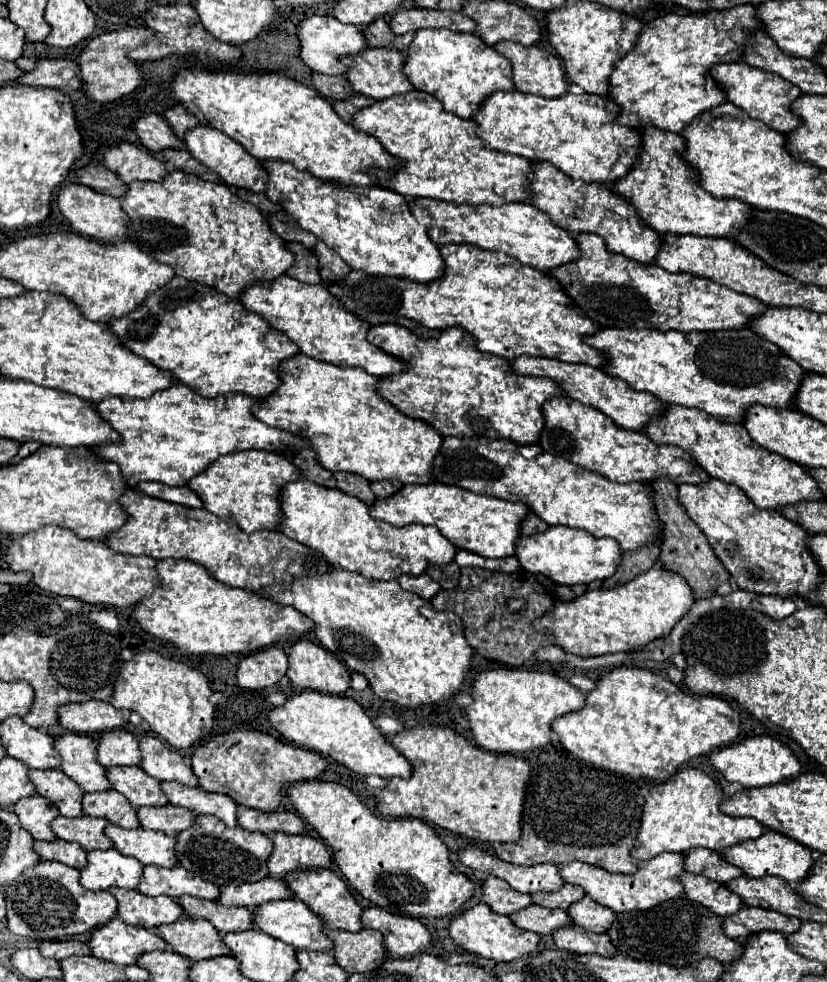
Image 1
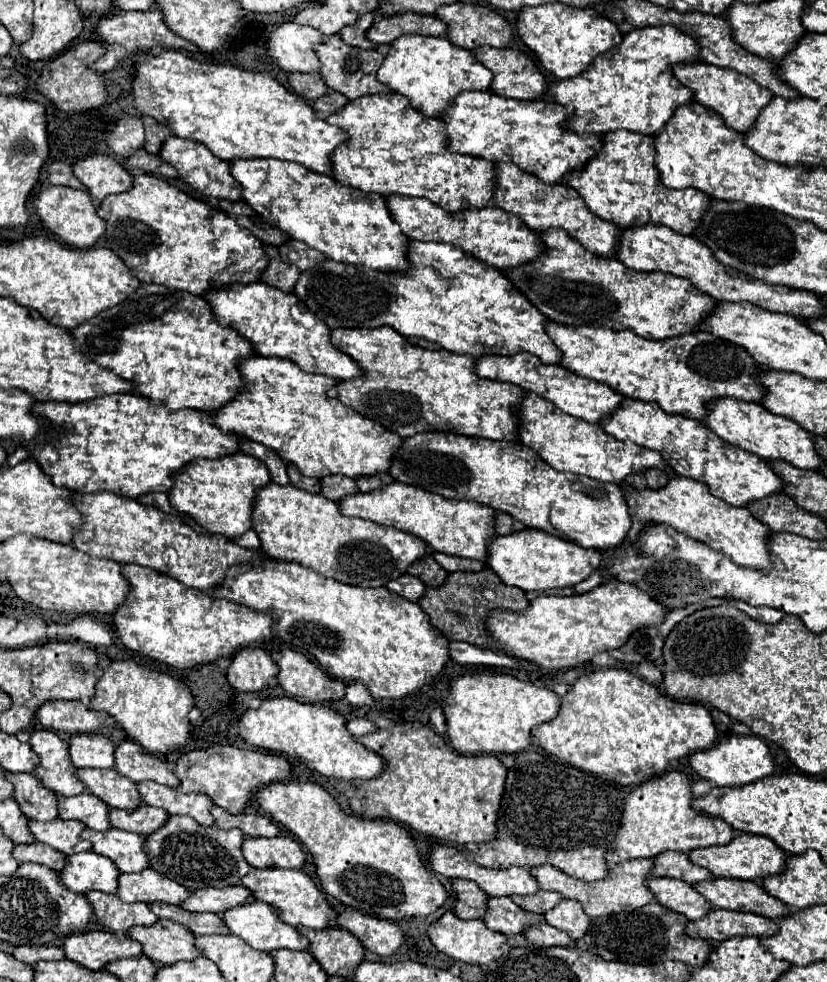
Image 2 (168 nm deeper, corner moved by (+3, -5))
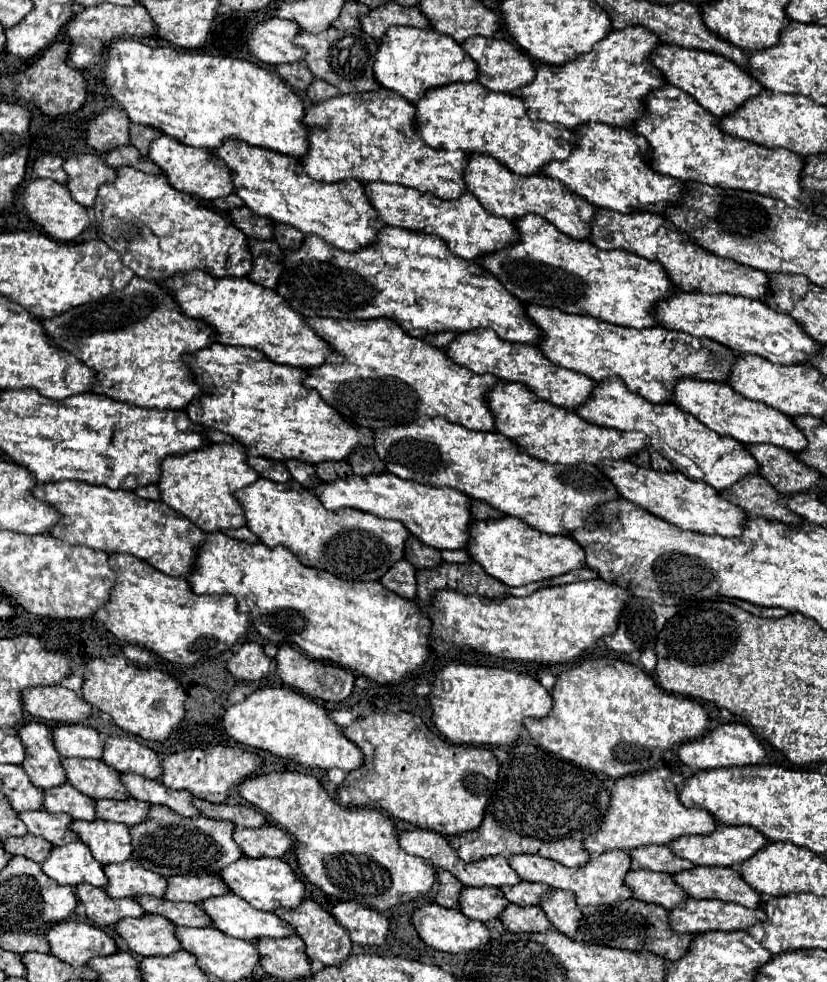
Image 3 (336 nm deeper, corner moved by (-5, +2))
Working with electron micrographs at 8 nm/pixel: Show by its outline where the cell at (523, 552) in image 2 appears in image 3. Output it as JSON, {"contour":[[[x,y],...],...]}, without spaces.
{"contour":[[[506,516],[500,520],[476,520],[470,534],[472,540],[468,544],[468,552],[472,552],[472,560],[482,564],[490,576],[506,586],[524,586],[584,568],[584,548],[574,538],[544,534],[518,518]]]}

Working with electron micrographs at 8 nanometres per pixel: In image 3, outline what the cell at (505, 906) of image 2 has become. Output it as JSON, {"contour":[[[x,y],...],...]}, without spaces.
{"contour":[[[466,888],[464,896],[460,896],[460,910],[474,920],[488,922],[496,920],[506,908],[508,900],[504,898],[500,888]]]}

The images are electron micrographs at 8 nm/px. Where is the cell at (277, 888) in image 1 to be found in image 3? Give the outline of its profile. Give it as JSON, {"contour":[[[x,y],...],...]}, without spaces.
{"contour":[[[172,876],[168,878],[170,886],[164,898],[168,900],[184,900],[184,902],[204,902],[214,896],[230,894],[230,888],[224,884],[220,876]]]}

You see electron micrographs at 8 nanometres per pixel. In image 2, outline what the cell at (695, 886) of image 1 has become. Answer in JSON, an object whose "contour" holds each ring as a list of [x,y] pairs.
{"contour":[[[648,877],[646,879],[648,891],[652,891],[654,899],[670,911],[682,913],[688,919],[702,919],[712,907],[692,889],[692,885],[680,879],[668,877]]]}

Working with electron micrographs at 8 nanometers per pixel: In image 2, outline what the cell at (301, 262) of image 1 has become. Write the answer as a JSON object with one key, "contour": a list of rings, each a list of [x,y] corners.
{"contour":[[[264,245],[264,253],[268,255],[268,267],[266,271],[262,273],[262,283],[266,285],[272,285],[280,291],[286,291],[290,293],[292,287],[296,285],[298,281],[298,275],[300,275],[300,269],[296,265],[288,265],[280,259],[280,253],[278,253],[278,247],[274,245]]]}

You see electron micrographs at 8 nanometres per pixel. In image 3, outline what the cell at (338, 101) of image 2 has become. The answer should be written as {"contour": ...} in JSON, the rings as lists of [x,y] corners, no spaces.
{"contour":[[[314,80],[314,82],[310,84],[310,88],[308,88],[306,94],[308,94],[310,102],[318,104],[318,102],[322,102],[322,100],[328,100],[328,98],[336,98],[336,96],[340,96],[340,90],[338,90],[336,86],[332,86],[332,84],[324,82],[324,80]]]}

